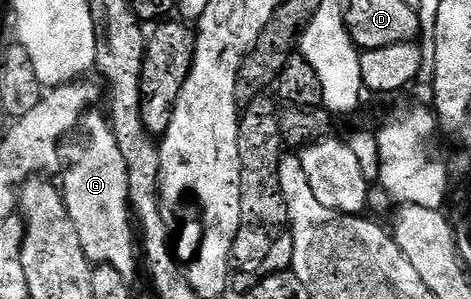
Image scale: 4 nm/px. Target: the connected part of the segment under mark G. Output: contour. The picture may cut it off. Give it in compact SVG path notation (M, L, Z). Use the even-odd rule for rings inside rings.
M92 111L83 118L80 142L67 146L66 161L63 170L64 185L62 192L64 202L70 211L70 219L74 219L74 227L78 227L78 239L82 239L82 251L88 256L93 266L112 265L118 275L129 279L135 278L136 263L138 267L138 233L134 228L134 218L128 203L128 176L126 162L122 160L122 151L118 151L118 139L114 139L112 126L108 124L103 112Z

